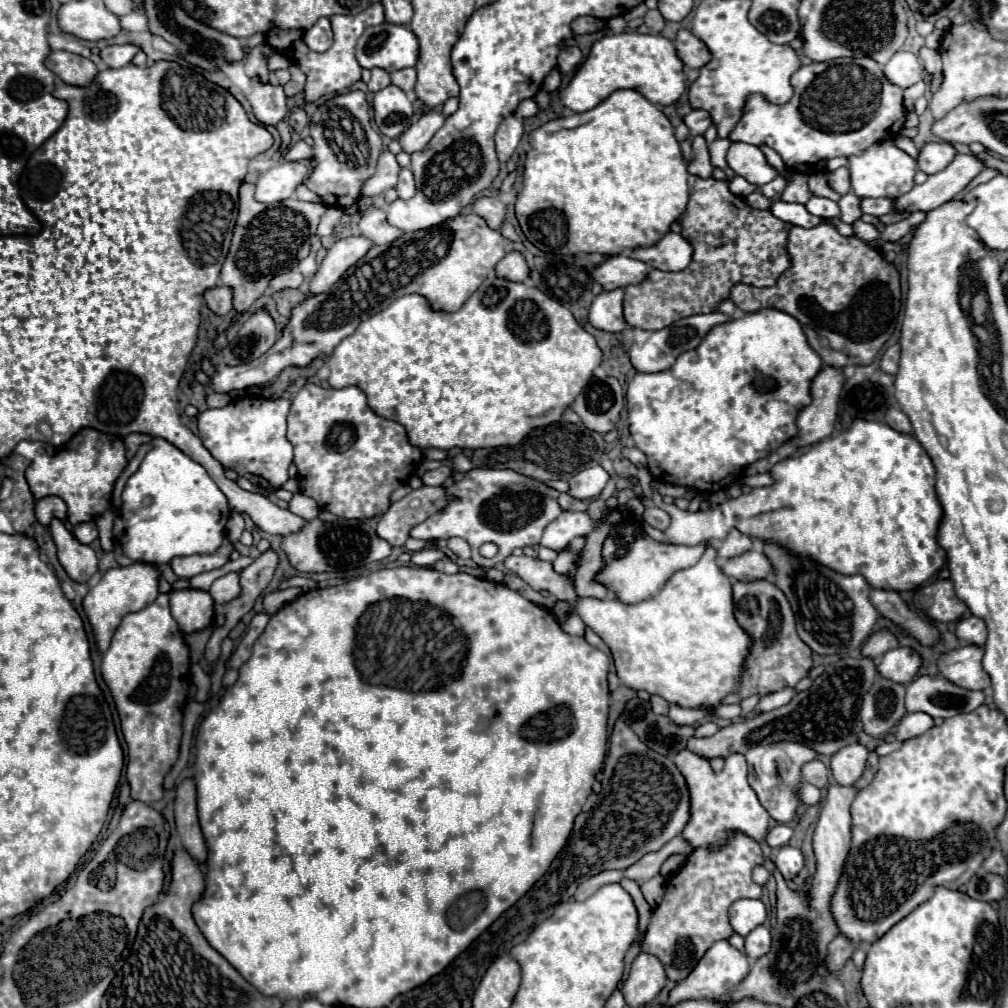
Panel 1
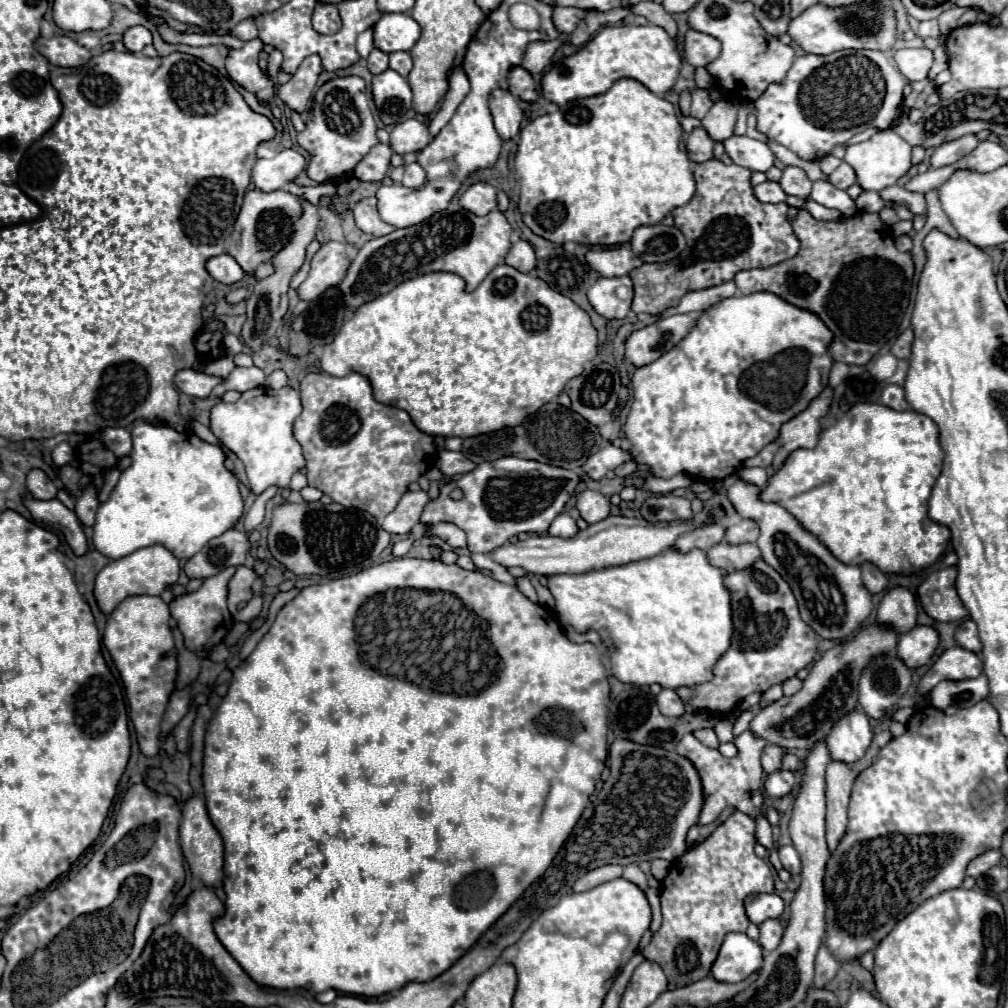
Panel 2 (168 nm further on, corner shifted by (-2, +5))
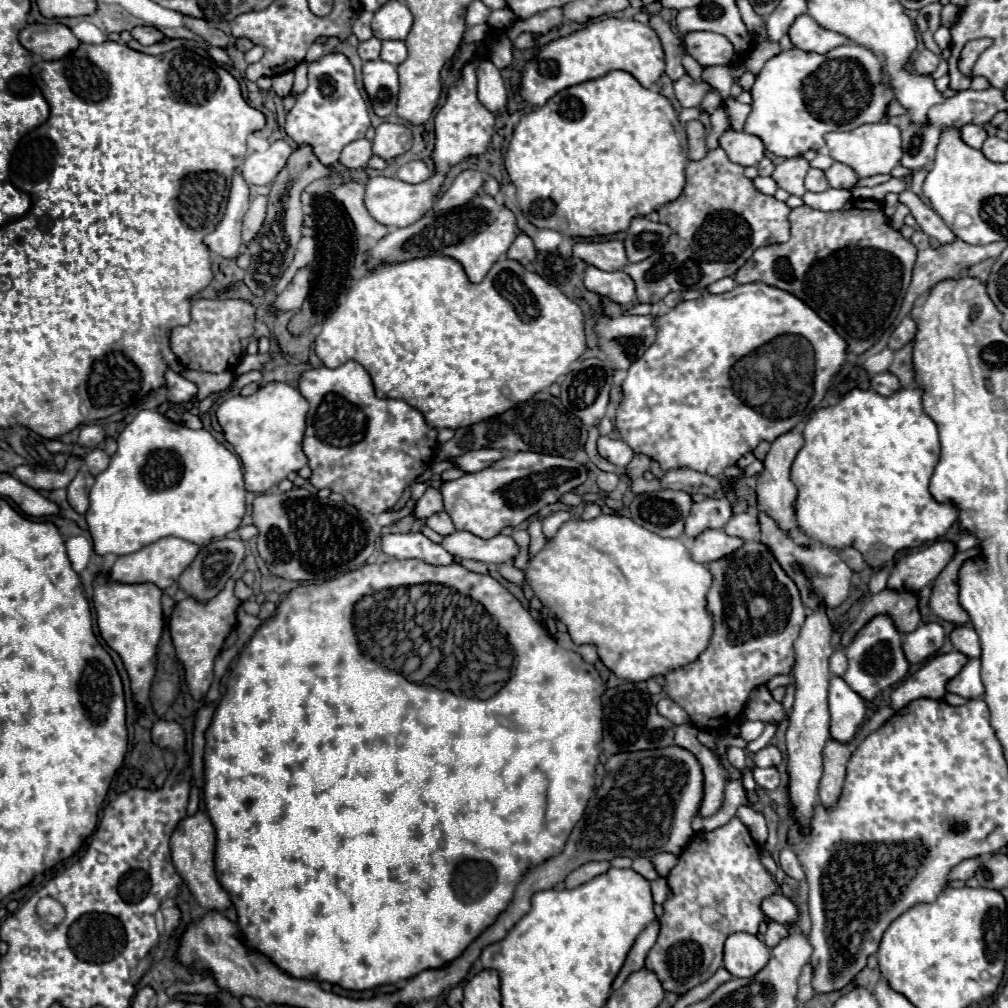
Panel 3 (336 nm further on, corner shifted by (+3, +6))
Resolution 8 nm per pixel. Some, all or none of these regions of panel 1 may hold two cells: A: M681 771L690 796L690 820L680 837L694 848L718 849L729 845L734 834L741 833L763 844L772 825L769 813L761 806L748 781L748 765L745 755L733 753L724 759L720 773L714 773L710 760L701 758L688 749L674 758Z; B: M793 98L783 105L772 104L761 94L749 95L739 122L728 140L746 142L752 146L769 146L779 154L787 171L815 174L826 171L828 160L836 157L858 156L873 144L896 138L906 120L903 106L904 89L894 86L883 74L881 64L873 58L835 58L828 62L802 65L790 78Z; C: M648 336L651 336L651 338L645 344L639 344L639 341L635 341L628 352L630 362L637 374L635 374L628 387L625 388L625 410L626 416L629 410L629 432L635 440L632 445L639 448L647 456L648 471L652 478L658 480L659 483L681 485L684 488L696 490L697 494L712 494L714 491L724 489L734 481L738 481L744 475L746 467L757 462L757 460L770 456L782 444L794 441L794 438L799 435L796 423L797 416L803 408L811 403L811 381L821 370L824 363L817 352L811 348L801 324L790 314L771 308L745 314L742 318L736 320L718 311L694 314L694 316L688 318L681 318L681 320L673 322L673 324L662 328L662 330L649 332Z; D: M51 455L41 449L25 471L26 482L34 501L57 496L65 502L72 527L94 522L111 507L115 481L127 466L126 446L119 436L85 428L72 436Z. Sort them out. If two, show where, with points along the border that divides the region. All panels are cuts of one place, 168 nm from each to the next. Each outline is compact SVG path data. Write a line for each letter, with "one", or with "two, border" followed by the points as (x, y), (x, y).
A: one
B: one
C: two, border (730, 318), (724, 323), (718, 323), (693, 349), (681, 353), (667, 369), (637, 373)
D: one

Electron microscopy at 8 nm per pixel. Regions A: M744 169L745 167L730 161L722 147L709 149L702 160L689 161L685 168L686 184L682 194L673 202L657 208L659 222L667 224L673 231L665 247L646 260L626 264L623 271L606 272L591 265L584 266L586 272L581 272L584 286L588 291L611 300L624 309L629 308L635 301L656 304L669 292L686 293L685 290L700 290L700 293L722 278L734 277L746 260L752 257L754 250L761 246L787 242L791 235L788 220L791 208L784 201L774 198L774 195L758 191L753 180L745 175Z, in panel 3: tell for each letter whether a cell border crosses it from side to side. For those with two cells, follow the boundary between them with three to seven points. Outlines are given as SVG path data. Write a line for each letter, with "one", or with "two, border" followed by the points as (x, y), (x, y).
A: two, border (622, 271), (634, 284), (634, 298), (636, 300)

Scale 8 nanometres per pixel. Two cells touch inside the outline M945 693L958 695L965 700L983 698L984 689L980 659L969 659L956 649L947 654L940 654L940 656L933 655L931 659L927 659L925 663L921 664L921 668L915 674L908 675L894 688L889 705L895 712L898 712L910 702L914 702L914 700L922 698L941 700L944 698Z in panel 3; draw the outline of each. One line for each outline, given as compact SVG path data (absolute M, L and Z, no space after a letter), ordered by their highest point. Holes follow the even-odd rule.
M956 649L940 656L933 655L921 664L921 668L915 674L908 675L894 688L890 696L890 707L898 712L914 700L943 699L947 693L947 681L958 675L968 660L965 654Z
M969 659L962 671L947 681L946 690L947 693L958 695L965 700L983 698L980 659Z

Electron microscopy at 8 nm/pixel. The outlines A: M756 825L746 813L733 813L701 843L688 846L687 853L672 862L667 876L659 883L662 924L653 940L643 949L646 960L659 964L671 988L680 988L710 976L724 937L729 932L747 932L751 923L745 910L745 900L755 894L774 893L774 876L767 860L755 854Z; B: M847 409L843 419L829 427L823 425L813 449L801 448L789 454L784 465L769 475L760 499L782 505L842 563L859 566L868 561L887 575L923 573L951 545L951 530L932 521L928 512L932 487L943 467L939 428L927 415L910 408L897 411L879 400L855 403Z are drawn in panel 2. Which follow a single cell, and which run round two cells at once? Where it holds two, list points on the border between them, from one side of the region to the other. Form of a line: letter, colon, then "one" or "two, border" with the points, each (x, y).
A: one
B: one

